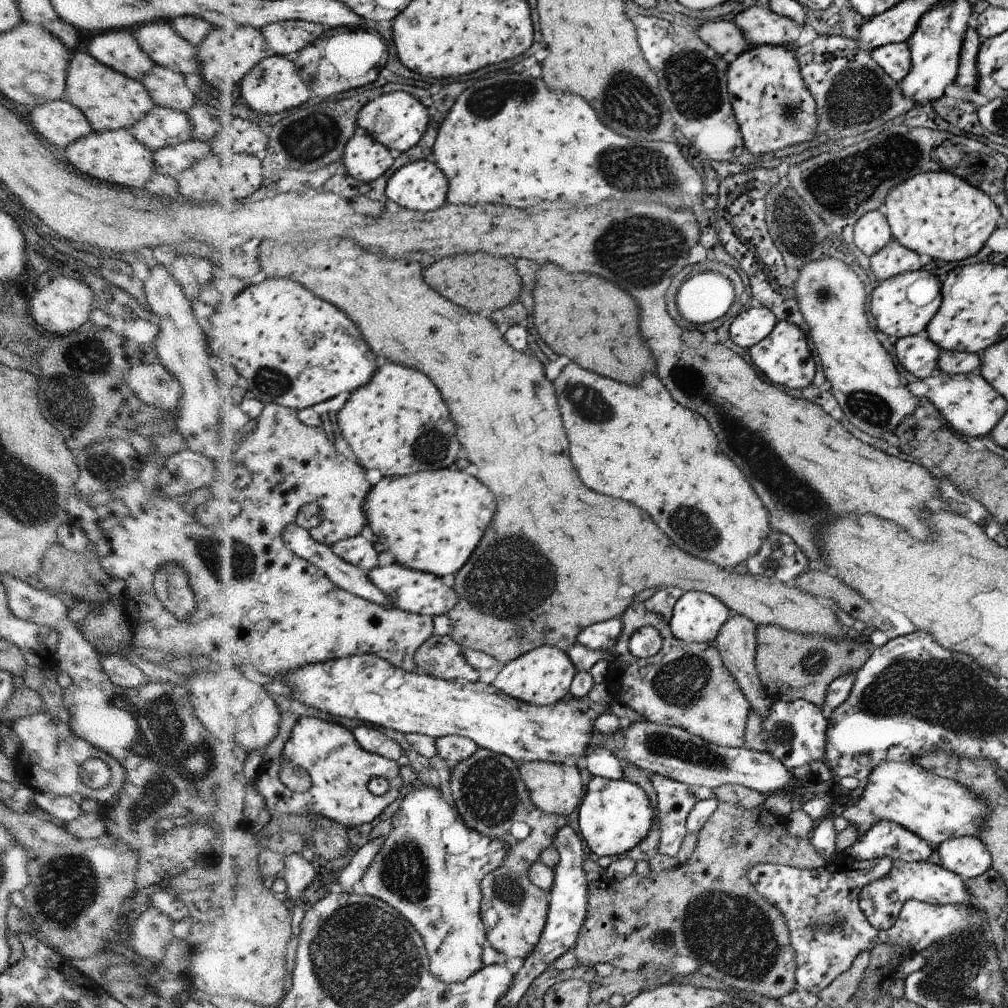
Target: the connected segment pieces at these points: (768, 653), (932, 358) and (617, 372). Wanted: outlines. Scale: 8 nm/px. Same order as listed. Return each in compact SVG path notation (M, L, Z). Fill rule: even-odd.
M758 625L755 667L774 700L804 699L824 706L826 691L832 680L846 673L860 672L869 662L871 651L870 642L858 642L847 637L832 640L822 635L802 635L776 625Z
M910 335L899 338L893 345L894 352L896 352L900 364L902 364L908 372L911 372L916 380L925 380L931 376L930 374L934 368L940 367L942 350L937 344L934 344L934 341L931 341L929 337L924 338L924 336Z
M548 266L544 274L536 274L534 299L534 324L542 340L559 356L566 355L584 369L610 377L627 385L637 385L646 373L656 373L655 360L638 332L638 304L618 286L592 274L564 274L562 268Z

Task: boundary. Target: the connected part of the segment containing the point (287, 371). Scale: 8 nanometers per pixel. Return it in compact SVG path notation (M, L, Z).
M270 276L254 277L247 290L242 292L235 300L218 302L211 309L202 312L202 316L207 326L207 352L209 357L213 359L213 363L217 367L220 365L233 365L245 379L245 391L251 393L251 399L260 400L264 404L278 403L301 411L302 409L314 406L314 404L318 404L318 402L336 398L342 392L353 393L357 391L359 388L370 384L370 381L376 375L376 370L378 370L378 364L376 364L378 358L372 352L372 348L368 346L368 342L364 340L360 328L340 308L336 308L334 304L318 298L318 295L312 289L294 279L272 278Z

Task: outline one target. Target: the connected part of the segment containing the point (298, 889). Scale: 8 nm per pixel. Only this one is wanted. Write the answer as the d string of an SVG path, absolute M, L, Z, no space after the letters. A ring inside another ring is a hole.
M293 854L288 856L287 867L284 877L287 878L289 884L289 892L286 900L292 904L300 898L304 898L306 890L312 886L312 882L316 880L316 871L318 867L314 867L312 862L308 862L302 854Z

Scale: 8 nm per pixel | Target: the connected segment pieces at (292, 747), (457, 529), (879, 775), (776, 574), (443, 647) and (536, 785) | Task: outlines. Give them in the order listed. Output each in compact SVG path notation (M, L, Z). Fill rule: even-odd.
M303 717L297 722L292 738L286 744L281 762L258 761L259 777L256 788L266 798L268 810L274 819L284 814L307 814L332 819L335 824L348 829L374 822L396 800L405 798L402 766L397 761L366 750L350 728L328 722L322 718ZM292 762L304 767L312 778L312 788L305 793L290 790L280 774L284 764ZM374 777L386 777L392 781L392 790L383 797L376 796L370 788Z
M456 463L448 468L440 469L439 471L420 471L404 476L384 476L383 479L373 487L373 491L370 492L369 498L366 499L365 502L365 511L369 520L369 525L374 534L379 538L379 546L394 554L397 559L396 562L402 564L404 567L416 569L417 571L424 571L425 573L432 573L439 577L450 576L450 574L456 576L456 574L469 563L478 543L481 542L482 535L484 535L487 529L486 526L488 526L488 522L492 520L494 508L496 508L496 506L494 506L494 496L490 494L490 490L488 490L484 484L480 484L476 478L472 478L470 474L466 474L466 472L460 470L460 468L456 466Z
M885 761L870 771L860 800L841 814L859 832L859 838L880 821L892 821L910 829L932 844L945 840L976 836L989 815L989 805L969 788L955 780L938 776L916 761Z
M770 531L762 548L746 560L753 575L762 575L793 584L795 578L808 571L806 554L786 533Z
M435 634L417 652L419 670L447 681L478 681L478 670L470 666L463 651L452 636Z
M534 761L520 764L519 773L521 774L524 787L529 793L528 800L542 812L552 813L553 815L570 816L582 796L584 796L584 786L582 786L582 779L580 772L575 767L569 767L562 763L551 763L550 761Z

